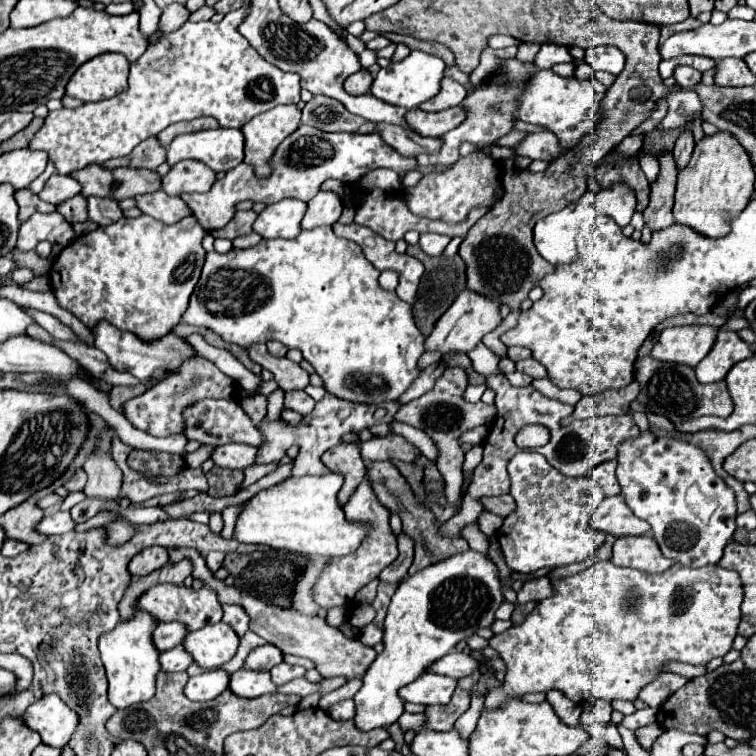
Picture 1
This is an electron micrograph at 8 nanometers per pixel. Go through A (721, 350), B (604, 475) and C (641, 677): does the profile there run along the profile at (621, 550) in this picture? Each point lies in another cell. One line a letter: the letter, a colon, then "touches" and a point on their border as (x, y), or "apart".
A: apart
B: apart
C: touches (640, 569)

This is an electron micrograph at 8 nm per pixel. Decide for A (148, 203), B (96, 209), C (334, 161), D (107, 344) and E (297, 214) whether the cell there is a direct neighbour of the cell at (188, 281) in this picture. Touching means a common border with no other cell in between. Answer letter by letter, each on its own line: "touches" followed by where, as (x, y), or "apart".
A: touches (165, 222)
B: touches (111, 222)
C: touches (198, 222)
D: touches (131, 332)
E: apart

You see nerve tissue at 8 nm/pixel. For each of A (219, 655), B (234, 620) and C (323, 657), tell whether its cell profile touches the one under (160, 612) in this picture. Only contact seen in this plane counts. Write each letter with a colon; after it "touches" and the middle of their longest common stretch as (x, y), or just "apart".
A: touches (204, 626)
B: touches (222, 613)
C: touches (215, 594)

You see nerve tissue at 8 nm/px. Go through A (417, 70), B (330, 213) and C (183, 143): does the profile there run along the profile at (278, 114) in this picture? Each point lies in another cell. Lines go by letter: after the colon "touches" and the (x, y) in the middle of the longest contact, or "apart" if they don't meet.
A: apart
B: apart
C: touches (243, 143)

